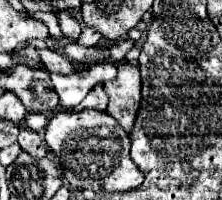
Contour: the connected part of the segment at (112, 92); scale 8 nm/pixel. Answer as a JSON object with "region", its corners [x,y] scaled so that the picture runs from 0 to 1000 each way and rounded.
{"region":[[[541,315],[532,325],[532,385],[495,415],[468,425],[468,455],[495,495],[477,565],[505,575],[559,655],[595,655],[631,535],[631,455],[640,455],[640,405],[631,405],[631,345],[586,325],[586,315]]]}

